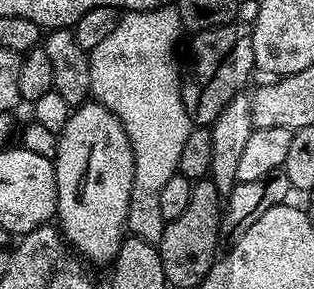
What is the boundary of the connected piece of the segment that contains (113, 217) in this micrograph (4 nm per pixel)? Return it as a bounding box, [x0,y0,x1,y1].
[53,99,134,266]

